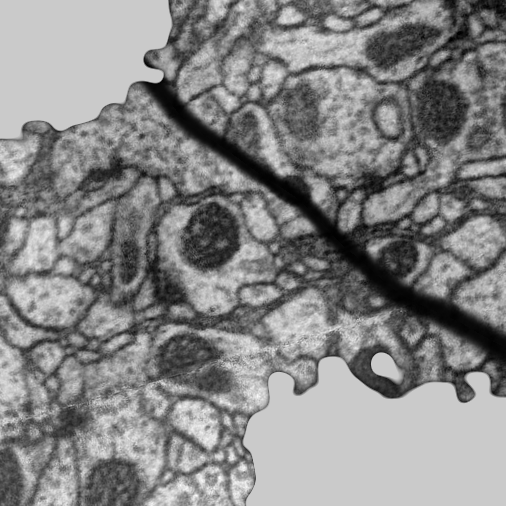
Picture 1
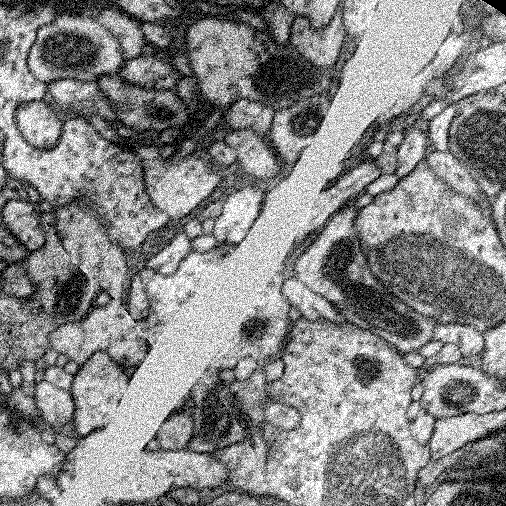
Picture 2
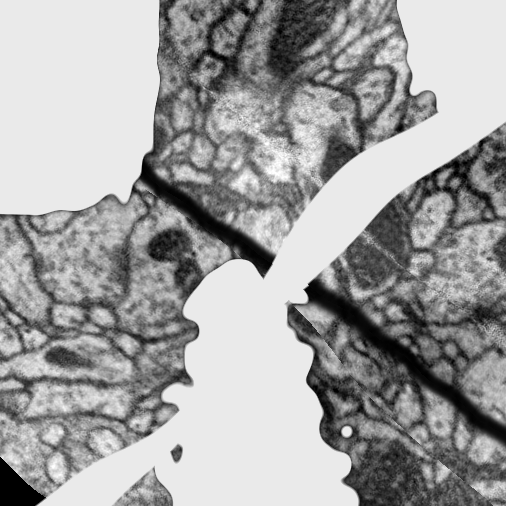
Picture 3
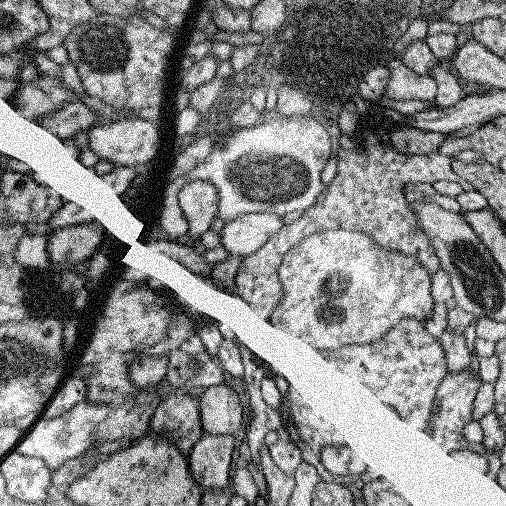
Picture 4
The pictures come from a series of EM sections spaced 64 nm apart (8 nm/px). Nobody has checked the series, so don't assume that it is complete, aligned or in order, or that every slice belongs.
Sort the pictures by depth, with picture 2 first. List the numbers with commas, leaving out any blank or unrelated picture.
2, 1, 3, 4

